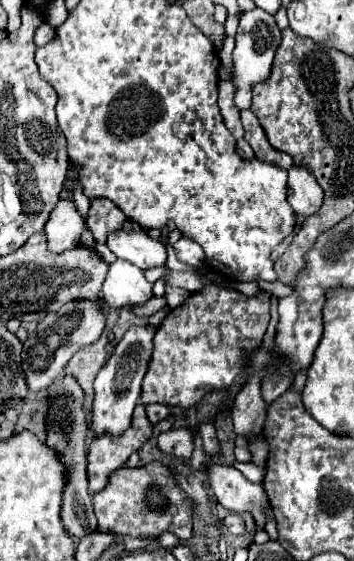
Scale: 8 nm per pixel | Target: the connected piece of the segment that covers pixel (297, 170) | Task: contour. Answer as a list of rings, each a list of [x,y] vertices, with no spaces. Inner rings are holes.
[[[293,164],[289,168],[289,194],[287,202],[299,216],[311,216],[319,212],[323,202],[323,188],[309,168],[303,164]]]

